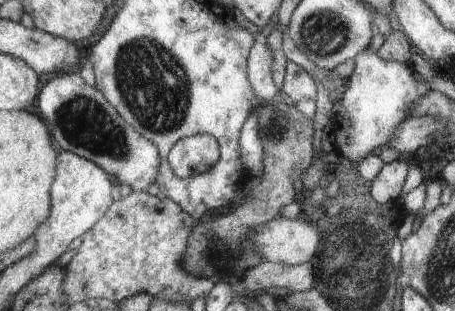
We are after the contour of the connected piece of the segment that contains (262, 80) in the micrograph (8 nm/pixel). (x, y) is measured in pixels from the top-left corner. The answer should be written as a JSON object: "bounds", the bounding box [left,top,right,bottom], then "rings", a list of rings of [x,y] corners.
{"bounds":[248,39,279,103],"rings":[[[260,39],[253,46],[248,58],[248,75],[253,89],[264,103],[272,101],[278,94],[279,88],[272,74],[273,54],[269,44]]]}

